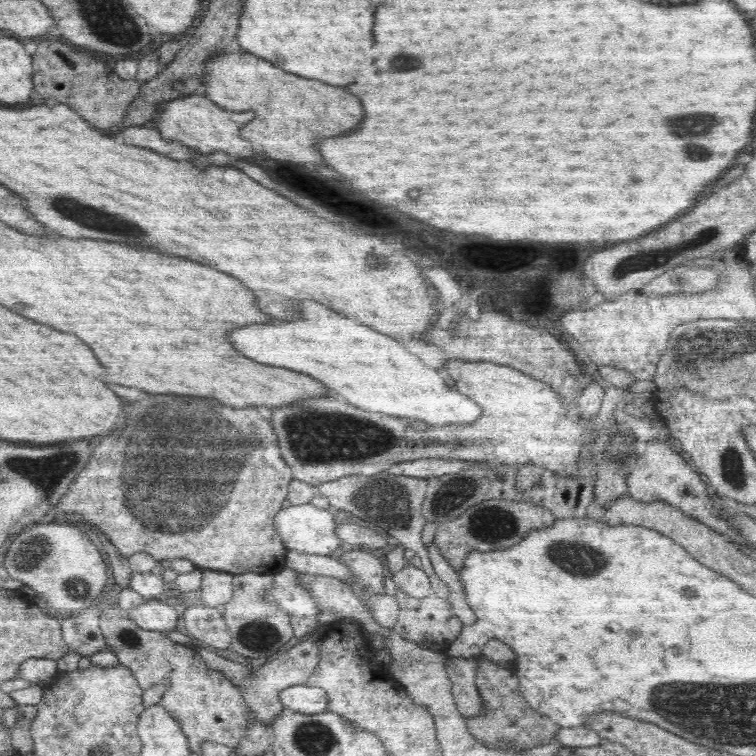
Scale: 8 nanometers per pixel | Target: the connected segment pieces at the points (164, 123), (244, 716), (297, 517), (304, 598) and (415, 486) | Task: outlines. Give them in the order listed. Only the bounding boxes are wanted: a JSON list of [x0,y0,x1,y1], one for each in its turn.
[[152,93,255,158],[99,599,250,754],[274,502,339,555],[263,567,316,616],[315,474,450,599]]

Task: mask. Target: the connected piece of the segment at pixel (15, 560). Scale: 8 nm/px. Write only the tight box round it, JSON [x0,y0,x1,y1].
[3,518,106,617]

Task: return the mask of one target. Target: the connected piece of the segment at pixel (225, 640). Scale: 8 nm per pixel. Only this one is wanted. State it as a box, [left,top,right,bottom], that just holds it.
[181,603,232,650]

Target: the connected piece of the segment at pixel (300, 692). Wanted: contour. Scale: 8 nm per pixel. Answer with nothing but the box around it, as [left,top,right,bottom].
[279,684,328,713]

